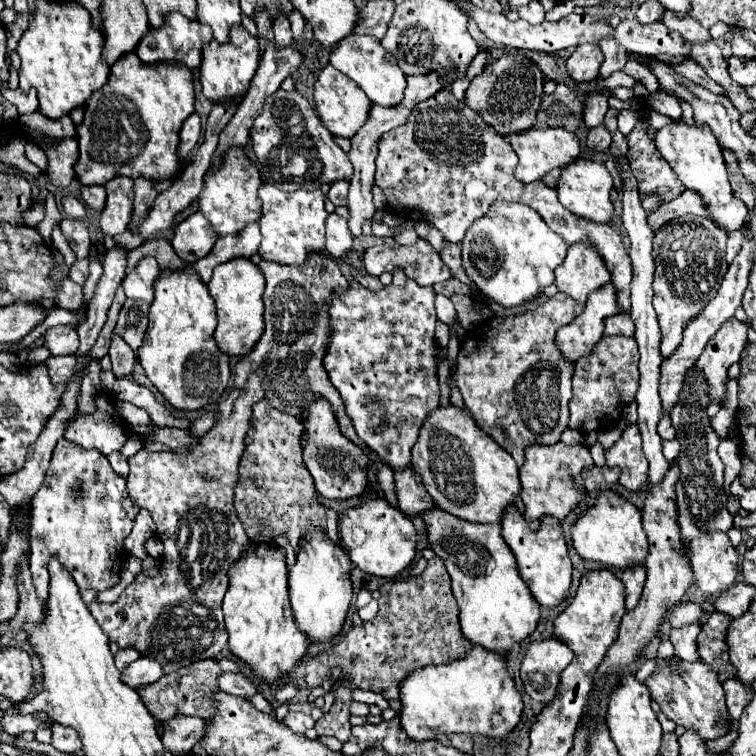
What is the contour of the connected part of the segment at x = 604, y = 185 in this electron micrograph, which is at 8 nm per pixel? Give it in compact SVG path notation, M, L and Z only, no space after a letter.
M575 158L571 164L567 164L559 176L559 182L555 186L559 202L573 214L581 218L589 218L593 222L609 222L613 216L613 204L609 200L609 192L613 188L613 178L609 170L603 164L597 164L587 158Z

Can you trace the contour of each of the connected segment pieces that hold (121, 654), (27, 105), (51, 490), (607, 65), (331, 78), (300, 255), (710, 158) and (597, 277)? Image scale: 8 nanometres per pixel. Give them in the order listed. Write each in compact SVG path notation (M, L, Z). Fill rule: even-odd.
M135 648L119 650L119 652L115 654L115 666L117 666L119 670L125 670L125 668L127 668L131 662L135 662L139 656L141 656L141 654L139 654Z
M3 88L1 94L3 94L3 98L5 98L7 102L11 102L11 104L19 110L19 114L31 114L31 112L35 112L37 106L39 106L37 92L35 92L35 90L29 90L29 94L25 94L21 88L17 88L17 90Z
M59 440L59 442L57 442L57 446L55 446L55 450L53 450L53 456L51 456L51 464L49 464L49 468L53 468L53 470L49 470L49 474L45 476L45 484L43 484L43 488L39 488L37 496L33 496L33 500L31 500L31 512L29 512L29 520L31 520L31 522L29 522L29 548L31 548L29 564L31 564L31 574L33 574L33 584L35 584L37 596L43 600L43 604L45 604L45 600L47 600L47 586L49 586L49 572L47 572L49 556L57 556L57 558L61 560L61 564L63 564L63 566L73 574L73 578L75 578L75 582L77 582L79 590L93 588L93 590L97 590L97 592L103 592L103 590L107 590L107 588L115 586L115 584L119 582L119 572L121 572L121 568L123 568L123 554L127 556L125 546L123 546L123 540L131 534L133 522L135 522L135 518L137 518L137 514L139 514L139 506L137 506L137 504L129 498L129 494L127 494L125 478L121 478L121 476L117 476L117 474L113 472L113 468L111 468L109 460L107 460L105 456L101 456L101 452L99 452L99 450L95 450L95 448L85 450L85 448L81 448L81 446L77 446L77 444L69 442L69 440Z
M603 38L599 42L599 46L601 46L603 54L605 54L605 60L601 64L601 76L607 78L613 72L623 70L623 66L627 64L627 50L621 48L621 44L617 44L615 40L609 40L609 38Z
M327 64L317 82L315 82L315 110L321 118L321 122L325 124L325 128L337 136L345 136L345 138L351 138L355 136L355 132L365 124L367 116L369 116L369 110L371 110L371 100L363 94L363 90L353 82L349 80L345 74L341 74L337 68L333 68L331 64Z
M263 184L259 188L259 198L263 200L263 216L259 220L263 242L259 248L261 258L275 260L279 264L303 264L309 250L323 250L325 246L325 220L327 212L323 208L321 190L297 190L297 192L281 192L271 184Z
M677 118L671 124L667 124L655 132L655 146L661 152L661 156L669 162L669 166L673 168L677 178L683 182L683 186L697 190L701 194L701 198L705 200L705 204L719 228L723 228L727 232L741 228L741 224L747 218L747 210L745 210L745 204L741 204L741 200L737 200L731 192L725 160L723 160L719 144L717 144L717 138L713 136L709 126L705 126L705 124L689 126L683 122L683 118Z
M587 240L569 246L565 262L555 270L555 286L559 292L565 292L581 304L585 304L589 292L607 284L609 280L611 272L607 270L605 260Z

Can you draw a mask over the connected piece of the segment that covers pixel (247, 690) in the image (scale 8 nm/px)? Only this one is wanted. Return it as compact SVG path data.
M225 672L221 678L219 678L219 686L223 692L229 692L229 694L235 694L239 698L251 698L253 694L259 692L259 688L251 682L251 678L243 676L243 674L229 674Z

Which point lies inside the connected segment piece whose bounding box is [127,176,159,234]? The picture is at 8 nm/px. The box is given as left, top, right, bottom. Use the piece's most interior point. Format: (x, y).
(145, 193)

